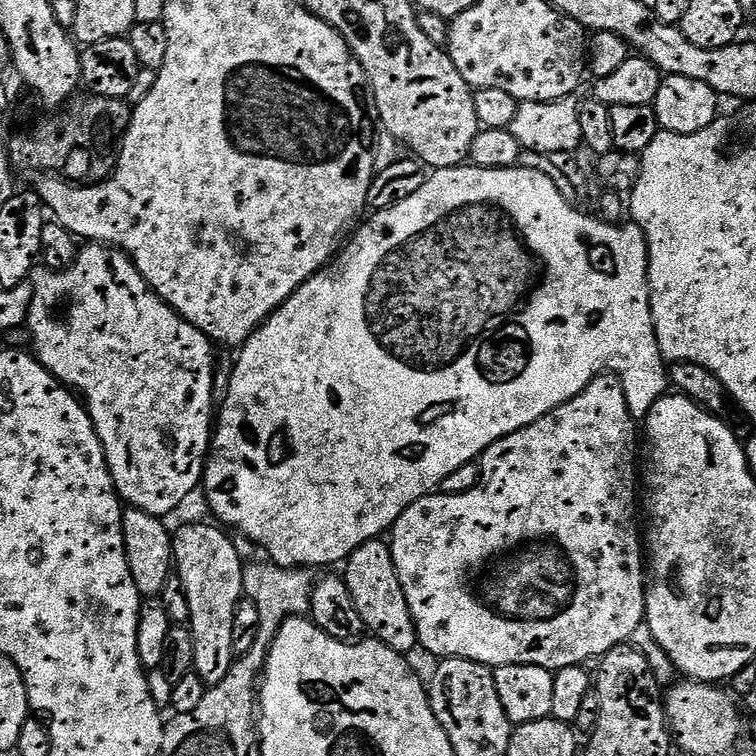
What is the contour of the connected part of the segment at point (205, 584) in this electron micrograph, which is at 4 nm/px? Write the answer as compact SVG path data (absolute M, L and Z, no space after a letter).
M184 524L175 529L172 538L174 572L189 603L187 623L194 642L192 666L206 686L222 682L222 678L230 674L234 659L235 610L244 596L245 563L235 550L233 537L223 527L212 524Z

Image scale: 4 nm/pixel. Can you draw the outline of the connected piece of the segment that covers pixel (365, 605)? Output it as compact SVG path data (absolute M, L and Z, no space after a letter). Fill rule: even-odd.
M380 538L368 540L361 548L352 552L346 561L346 567L348 572L345 571L343 577L365 629L380 643L390 646L390 650L408 654L412 647L415 649L418 644L416 623L410 614L404 587L392 561L391 547Z

